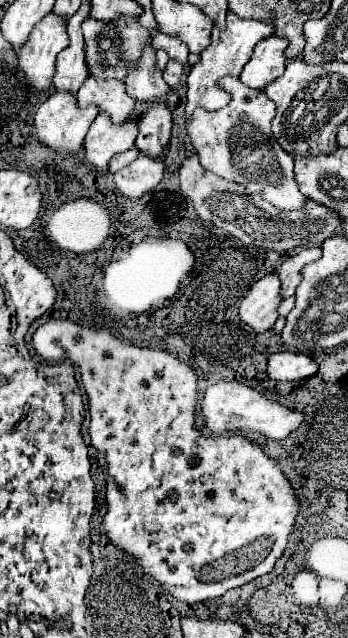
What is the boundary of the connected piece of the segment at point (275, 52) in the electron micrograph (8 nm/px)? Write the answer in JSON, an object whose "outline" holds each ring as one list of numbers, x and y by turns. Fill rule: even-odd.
{"outline":[[276,34,258,42,252,58,246,62,244,72,240,74,242,84,254,90,262,90,268,82,276,80,286,66,286,56,284,56,286,46,288,46,286,38]]}

